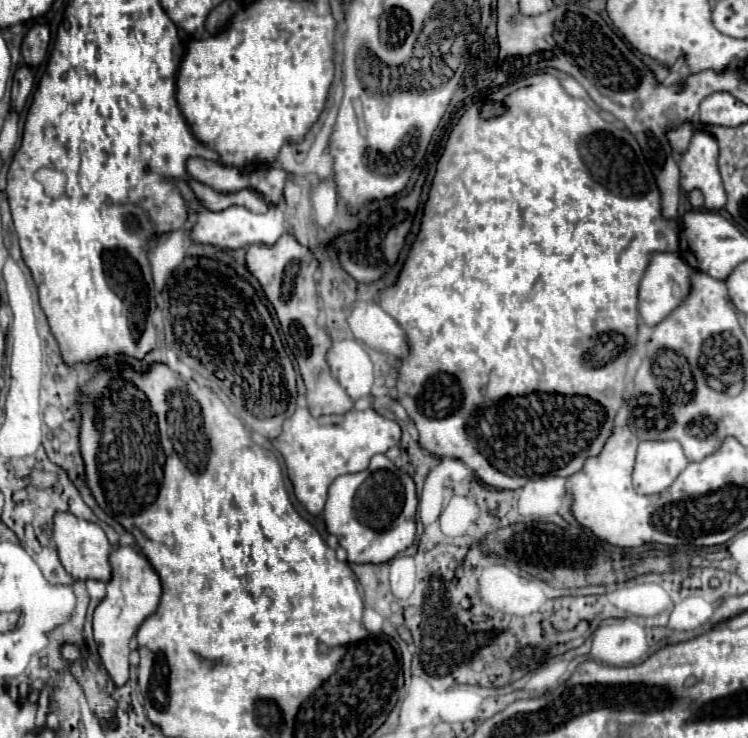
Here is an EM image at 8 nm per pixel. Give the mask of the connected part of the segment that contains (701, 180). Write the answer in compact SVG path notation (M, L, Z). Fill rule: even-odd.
M706 131L692 135L690 147L680 155L680 187L684 191L700 189L704 193L704 207L720 211L726 205L726 191L718 173L718 143Z

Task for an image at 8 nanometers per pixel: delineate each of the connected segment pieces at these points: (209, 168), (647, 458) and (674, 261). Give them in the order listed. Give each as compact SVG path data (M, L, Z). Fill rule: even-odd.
M196 157L188 161L188 173L192 173L196 181L212 187L216 193L238 193L242 189L250 189L250 177L238 167L226 167Z
M640 441L634 487L638 493L662 493L686 465L688 459L678 441Z
M666 251L652 253L648 269L638 289L638 311L648 327L654 327L656 323L660 323L672 309L676 309L676 305L680 305L680 301L684 301L690 289L690 279L688 279L690 273L692 269L686 265L686 261L682 261L678 253L666 253Z

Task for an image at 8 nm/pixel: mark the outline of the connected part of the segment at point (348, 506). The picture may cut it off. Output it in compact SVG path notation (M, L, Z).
M374 455L368 469L342 475L330 485L324 521L328 533L336 535L346 549L350 563L384 563L412 545L416 505L416 485L412 477L386 459L386 455Z

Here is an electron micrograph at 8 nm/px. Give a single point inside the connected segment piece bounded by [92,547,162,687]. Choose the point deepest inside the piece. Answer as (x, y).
(133, 592)

